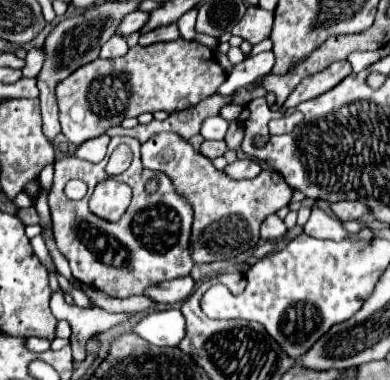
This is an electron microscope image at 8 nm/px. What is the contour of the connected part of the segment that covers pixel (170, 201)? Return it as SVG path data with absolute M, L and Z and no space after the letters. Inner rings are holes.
M113 137L105 159L99 163L89 163L77 157L65 157L55 163L55 181L49 193L53 233L57 249L67 257L71 273L77 281L91 285L111 297L127 299L131 295L143 295L149 287L159 285L163 281L191 275L191 269L195 265L189 245L193 207L183 195L175 191L173 181L165 173L157 173L159 177L157 193L145 195L145 181L151 177L155 177L155 171L143 167L139 157L139 141L135 141L133 137ZM121 143L127 143L133 149L133 163L125 173L117 175L117 179L133 189L133 201L127 213L121 217L121 221L107 223L91 215L87 201L91 197L93 187L109 177L105 173L107 159L111 151ZM69 179L81 179L87 183L89 191L81 201L71 201L65 197L63 187Z

